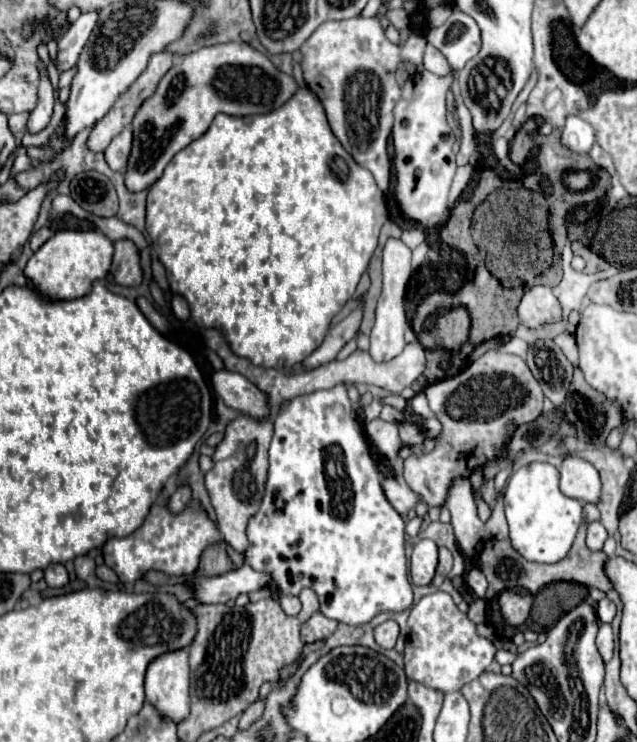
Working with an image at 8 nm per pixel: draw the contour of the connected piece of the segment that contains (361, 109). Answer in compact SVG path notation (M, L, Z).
M381 13L373 17L353 17L345 21L327 21L323 23L303 45L303 75L309 85L309 89L321 99L331 131L335 137L341 141L341 145L351 153L351 157L365 169L369 169L375 177L375 183L379 189L387 191L389 189L389 179L391 179L391 159L387 153L387 137L393 127L393 109L401 97L401 89L393 77L387 77L389 71L395 71L397 65L401 63L401 49L391 45L383 37L381 29Z

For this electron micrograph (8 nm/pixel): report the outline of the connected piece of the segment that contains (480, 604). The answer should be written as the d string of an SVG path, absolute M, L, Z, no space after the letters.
M475 599L471 605L469 605L469 611L467 611L469 619L476 625L485 621L485 601L483 599Z

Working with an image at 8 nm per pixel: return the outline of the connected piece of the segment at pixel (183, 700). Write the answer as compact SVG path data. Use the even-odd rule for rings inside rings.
M187 649L157 657L145 677L147 701L167 719L179 723L189 717Z

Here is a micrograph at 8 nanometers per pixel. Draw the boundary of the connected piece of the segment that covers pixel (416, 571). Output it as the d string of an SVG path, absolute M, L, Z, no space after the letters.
M421 539L411 555L411 581L415 585L429 585L437 569L437 545L431 539Z

